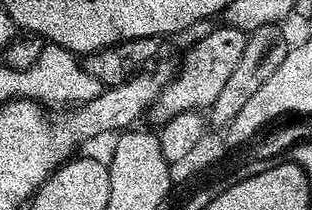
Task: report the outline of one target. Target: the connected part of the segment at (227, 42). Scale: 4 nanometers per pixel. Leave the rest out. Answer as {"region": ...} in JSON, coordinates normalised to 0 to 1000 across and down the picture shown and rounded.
{"region":[[[737,119],[712,124],[692,148],[670,152],[667,167],[644,171],[603,233],[587,305],[567,319],[548,390],[522,419],[506,481],[478,533],[481,562],[500,567],[500,590],[519,595],[538,567],[596,529],[647,533],[654,519],[673,514],[683,481],[696,481],[696,452],[718,419],[721,386],[744,362],[760,290],[772,286],[772,252],[785,243],[795,181],[795,152],[776,148],[772,133]]]}

